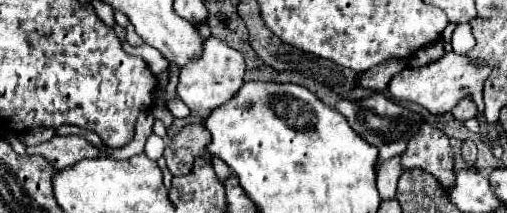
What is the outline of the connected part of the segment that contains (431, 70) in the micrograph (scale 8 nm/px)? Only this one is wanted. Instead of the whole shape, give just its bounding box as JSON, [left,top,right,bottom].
[389,53,491,115]

